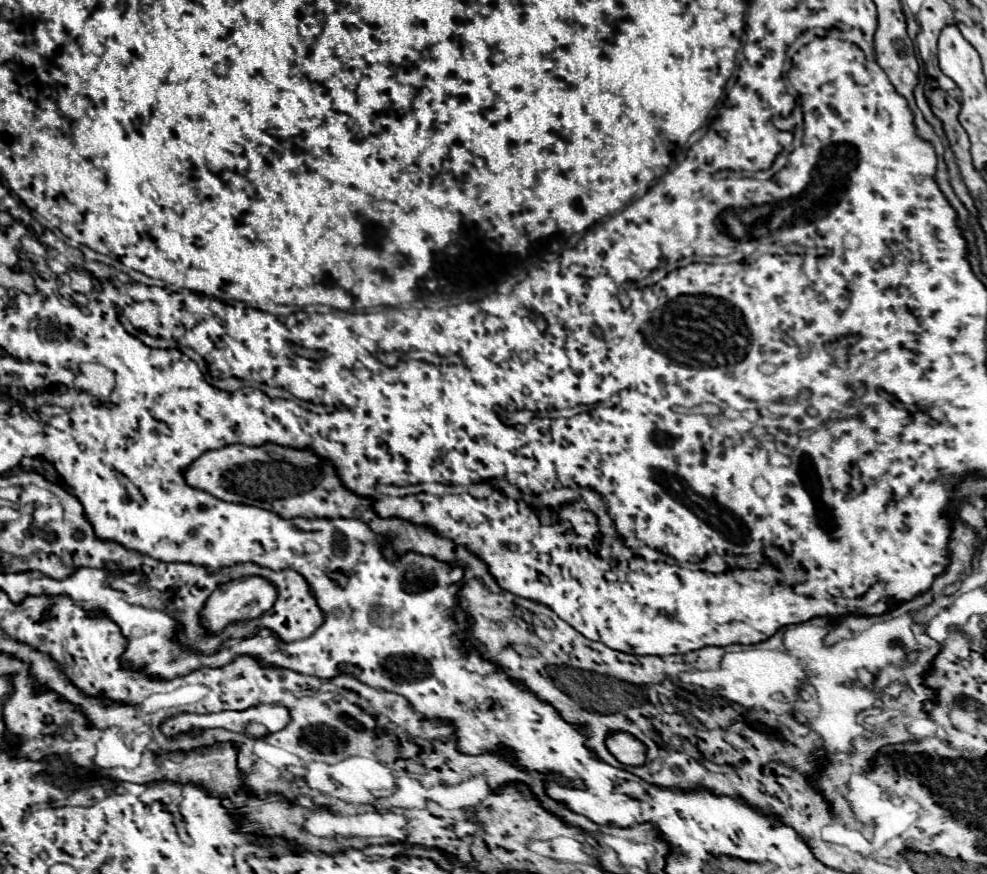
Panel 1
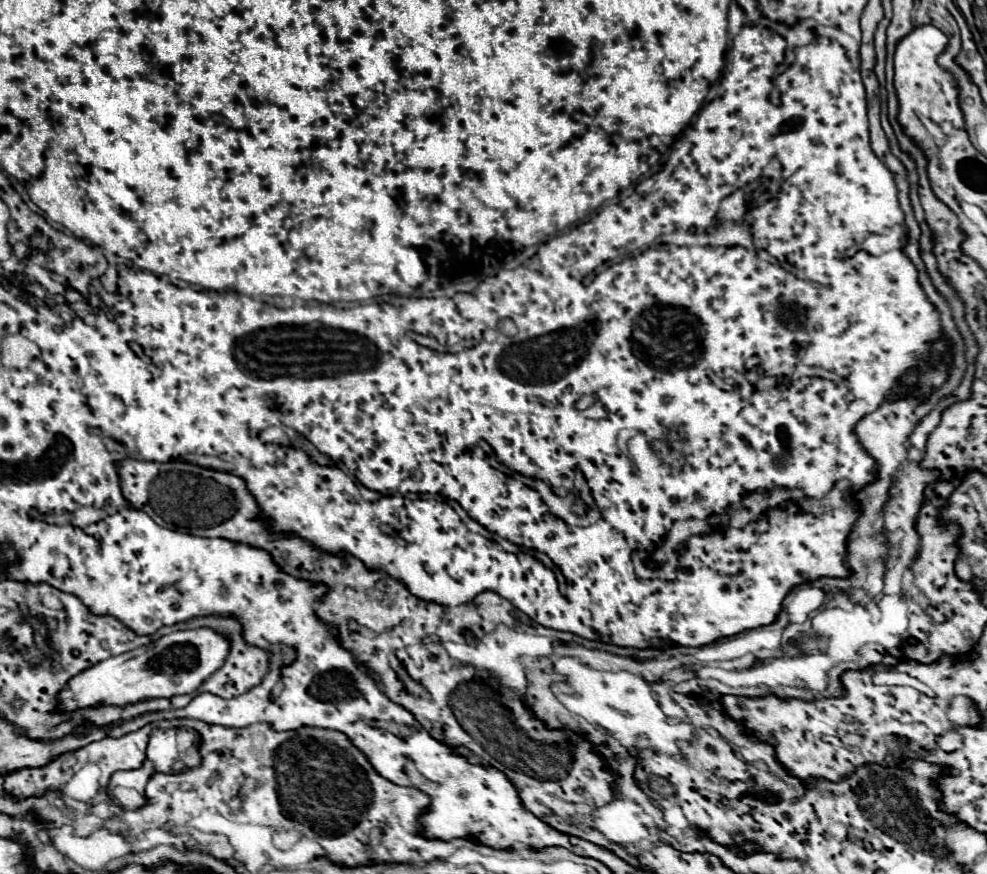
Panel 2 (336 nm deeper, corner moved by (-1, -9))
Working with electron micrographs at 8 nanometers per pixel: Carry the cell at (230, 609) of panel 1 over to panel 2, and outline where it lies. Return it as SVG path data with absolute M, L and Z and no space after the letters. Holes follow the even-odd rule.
M202 627L192 631L174 631L170 635L152 641L146 647L132 649L118 657L100 661L98 665L72 677L66 687L58 693L58 711L72 713L76 709L98 707L98 705L130 705L146 699L174 697L194 693L206 677L222 667L228 653L228 641L224 635Z

